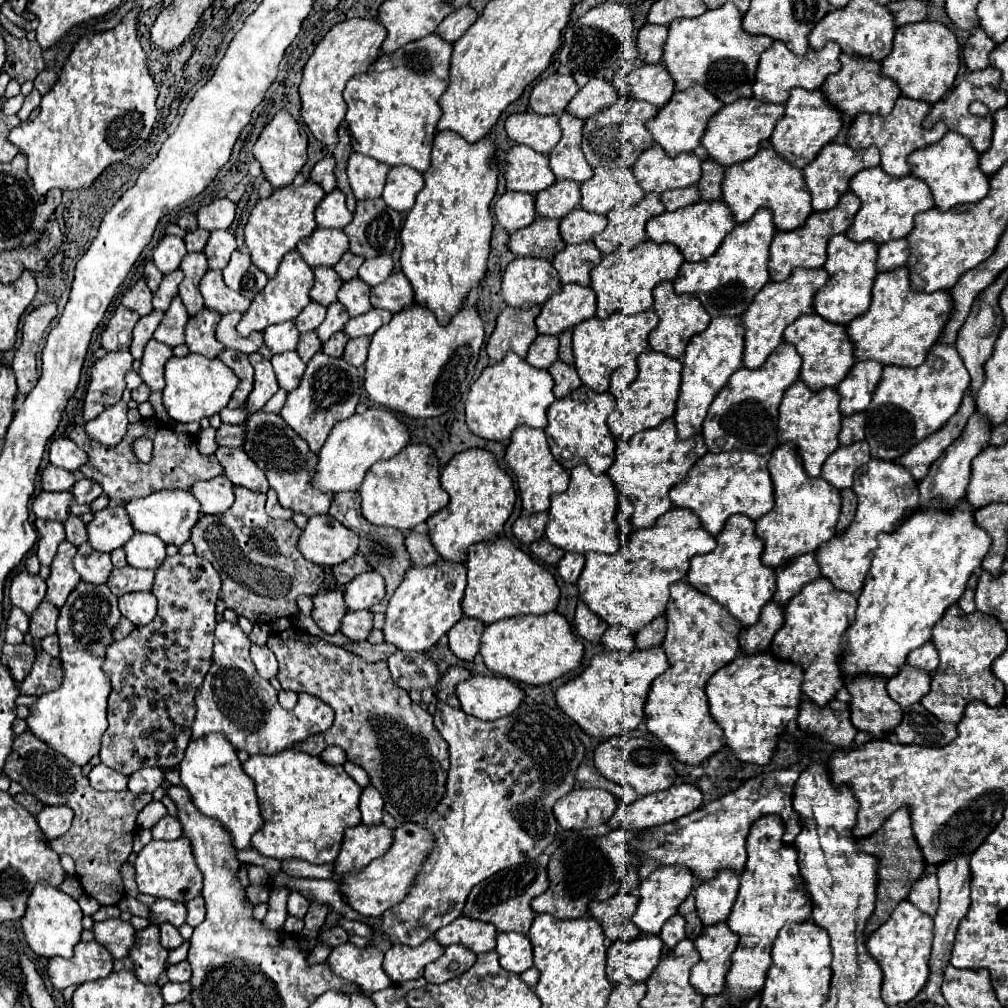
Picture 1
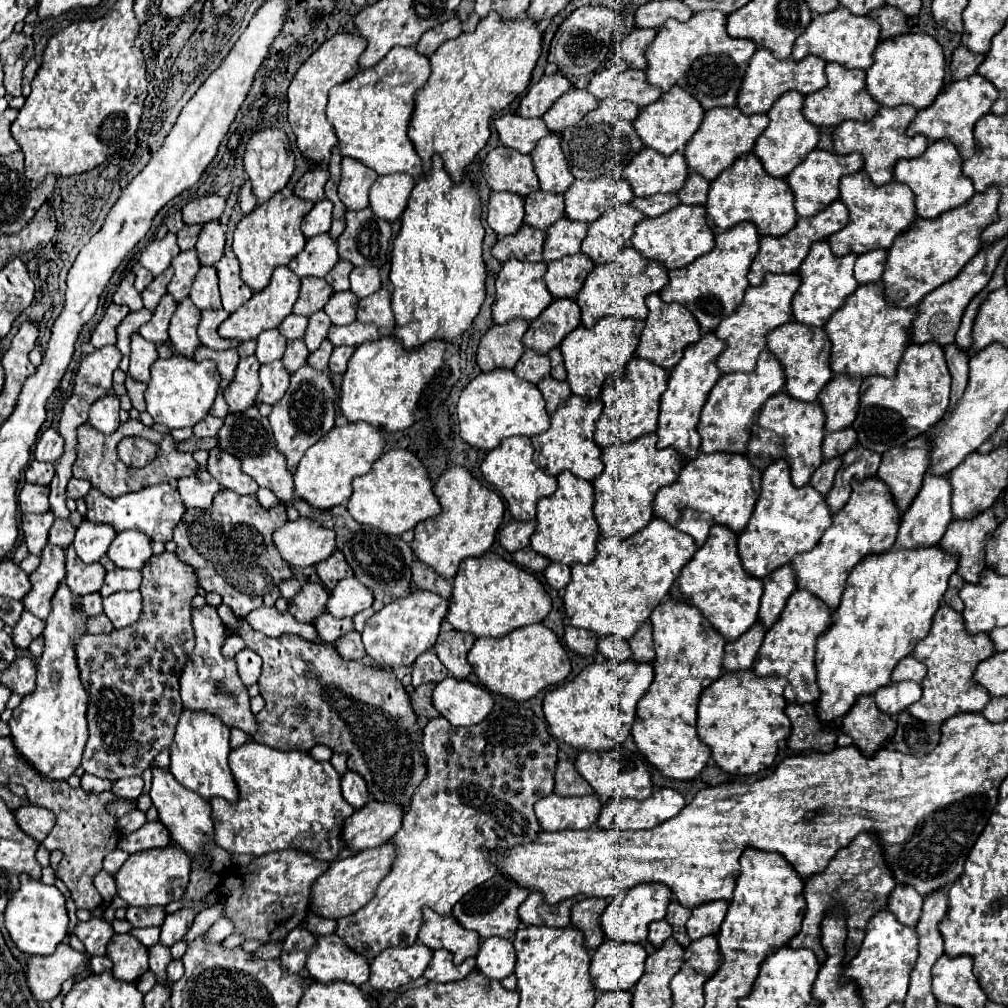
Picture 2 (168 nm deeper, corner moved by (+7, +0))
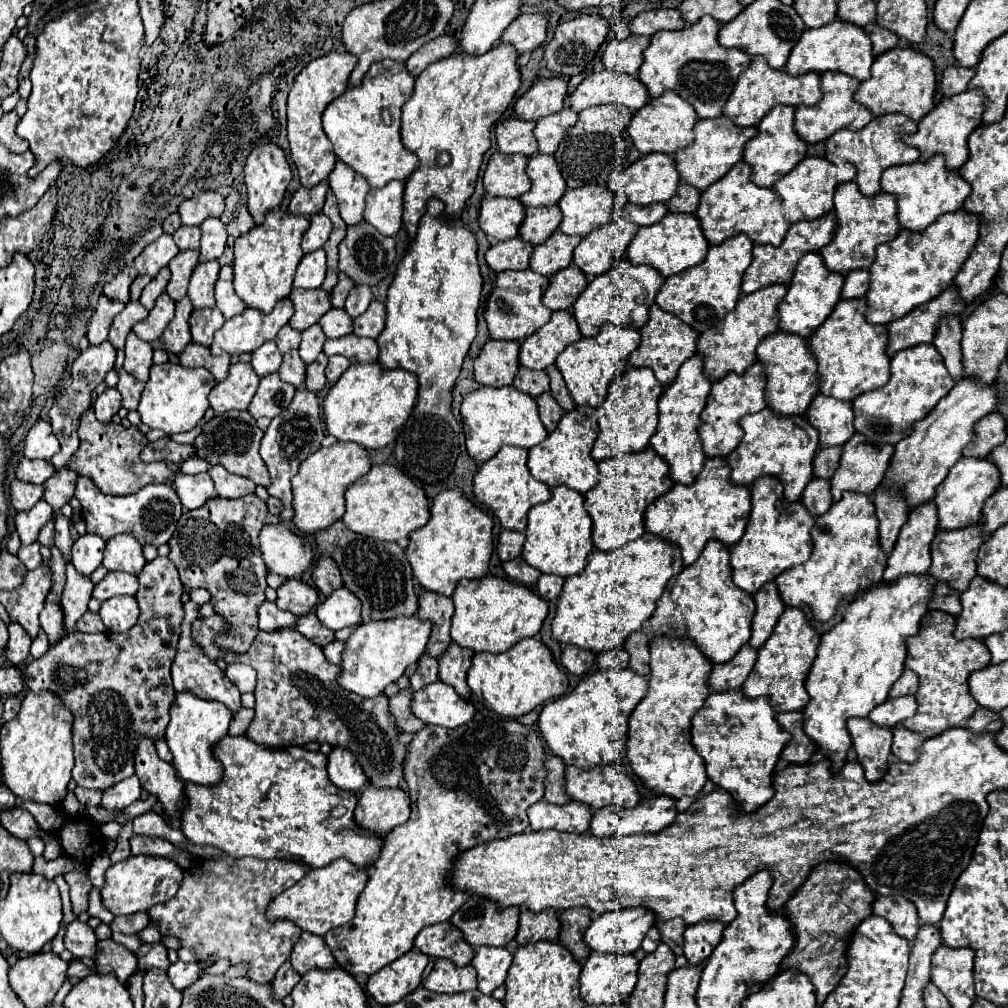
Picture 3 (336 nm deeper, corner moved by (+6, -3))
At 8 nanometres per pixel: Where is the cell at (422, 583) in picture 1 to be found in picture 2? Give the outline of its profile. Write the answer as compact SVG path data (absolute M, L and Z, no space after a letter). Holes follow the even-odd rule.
M417 587L411 591L409 597L393 601L389 607L377 611L371 619L367 619L363 629L363 647L365 653L373 659L375 669L393 669L401 665L413 665L413 661L431 649L437 641L441 621L449 611L449 601L441 595L419 591Z

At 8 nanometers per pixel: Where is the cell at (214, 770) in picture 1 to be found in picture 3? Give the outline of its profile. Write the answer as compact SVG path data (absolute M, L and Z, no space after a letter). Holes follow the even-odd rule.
M190 692L176 694L176 702L170 708L170 724L166 728L166 742L174 756L174 770L184 782L202 784L202 786L216 786L222 782L222 762L214 756L216 744L222 736L228 734L232 714L220 702L202 700Z

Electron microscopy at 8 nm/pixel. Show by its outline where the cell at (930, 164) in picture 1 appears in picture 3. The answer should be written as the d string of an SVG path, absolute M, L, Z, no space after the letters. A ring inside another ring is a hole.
M934 154L928 160L918 160L912 164L886 168L880 182L882 190L894 194L898 198L898 220L906 230L922 232L926 230L938 216L946 212L956 212L964 206L964 200L970 194L970 184L958 174L958 170L946 168L946 158L942 154Z

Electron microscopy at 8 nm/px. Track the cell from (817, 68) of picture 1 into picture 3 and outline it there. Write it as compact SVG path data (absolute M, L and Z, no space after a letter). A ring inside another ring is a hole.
M752 56L750 66L746 72L740 74L732 96L728 98L724 106L724 114L732 118L738 126L758 126L766 112L770 112L776 104L788 104L788 106L812 106L822 98L820 88L820 74L818 72L806 72L802 76L790 76L784 70L774 70L762 56Z

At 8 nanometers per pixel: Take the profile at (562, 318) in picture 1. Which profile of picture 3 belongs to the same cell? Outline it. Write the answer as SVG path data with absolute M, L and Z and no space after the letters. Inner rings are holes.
M568 310L552 312L548 324L538 328L532 336L522 342L520 348L520 364L534 370L544 370L546 366L554 364L556 356L572 342L580 340L582 334L578 324Z

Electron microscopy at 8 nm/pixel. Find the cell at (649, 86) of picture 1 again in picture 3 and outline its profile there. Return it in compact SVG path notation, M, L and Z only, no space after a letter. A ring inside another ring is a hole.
M604 69L590 74L576 88L576 92L570 98L570 106L576 112L582 112L588 106L618 102L636 112L642 106L646 106L648 100L650 100L648 90L636 76Z

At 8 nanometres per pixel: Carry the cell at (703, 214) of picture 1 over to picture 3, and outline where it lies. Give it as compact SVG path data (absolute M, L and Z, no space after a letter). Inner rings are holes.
M670 212L662 222L656 222L654 226L644 226L638 230L634 240L628 246L628 260L632 264L646 264L656 268L664 278L678 274L680 270L686 270L690 266L696 266L704 262L708 254L708 240L702 234L700 220L694 214L674 214Z

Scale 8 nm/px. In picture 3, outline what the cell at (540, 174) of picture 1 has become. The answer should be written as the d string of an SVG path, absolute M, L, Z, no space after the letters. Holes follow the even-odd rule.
M494 152L484 170L482 182L488 196L520 198L530 190L530 178L526 176L528 158L522 154Z

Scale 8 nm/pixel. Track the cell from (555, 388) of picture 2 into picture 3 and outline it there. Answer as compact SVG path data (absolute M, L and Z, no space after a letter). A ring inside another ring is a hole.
M550 392L540 394L540 396L536 398L536 402L538 402L538 408L540 408L540 420L544 422L546 430L548 430L548 432L554 430L554 426L558 424L558 420L560 420L562 414L564 414L562 406L552 398Z

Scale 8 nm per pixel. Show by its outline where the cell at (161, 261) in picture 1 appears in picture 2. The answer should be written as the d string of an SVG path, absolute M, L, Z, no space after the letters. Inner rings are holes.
M167 233L163 239L155 239L145 247L145 251L139 257L139 263L157 277L171 265L171 259L177 253L179 253L177 237L173 233Z

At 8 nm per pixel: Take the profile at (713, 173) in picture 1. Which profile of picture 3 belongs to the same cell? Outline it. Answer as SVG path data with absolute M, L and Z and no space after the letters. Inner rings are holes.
M680 184L678 192L668 200L668 208L670 208L670 212L696 214L698 202L700 202L700 190L690 184Z

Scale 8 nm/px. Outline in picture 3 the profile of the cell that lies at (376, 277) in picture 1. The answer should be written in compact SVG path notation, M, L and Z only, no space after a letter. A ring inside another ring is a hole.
M356 284L356 286L350 290L348 298L346 298L344 310L346 310L352 318L356 318L356 316L360 316L360 314L366 312L368 304L372 302L372 298L374 298L374 296L372 296L372 288L370 288L370 286L366 286L366 284Z

